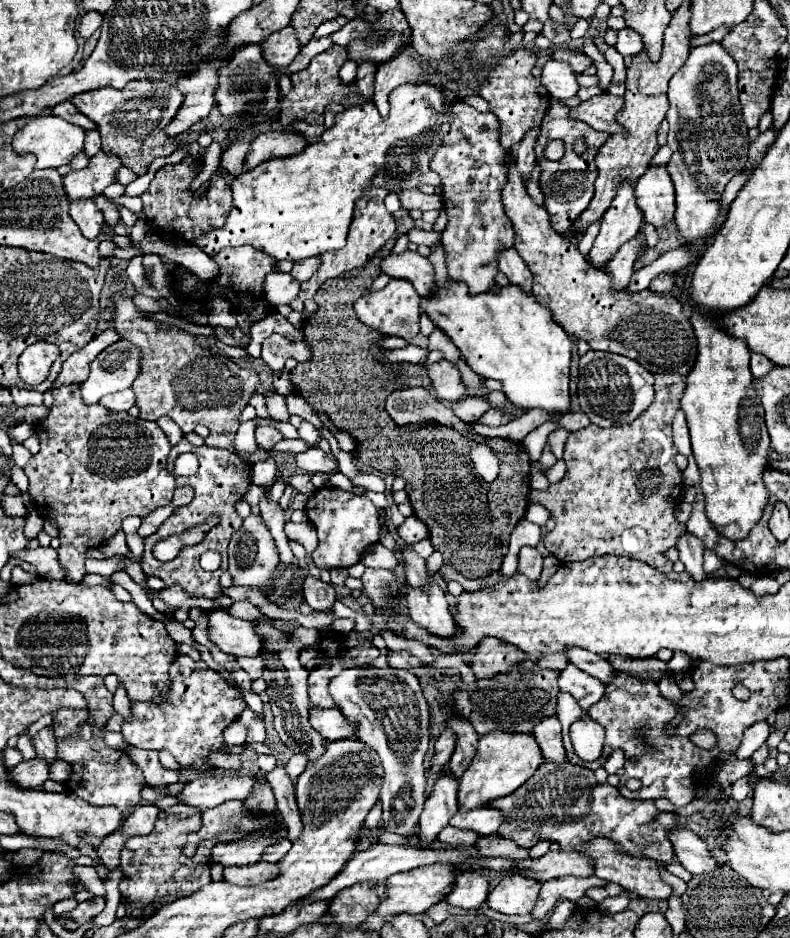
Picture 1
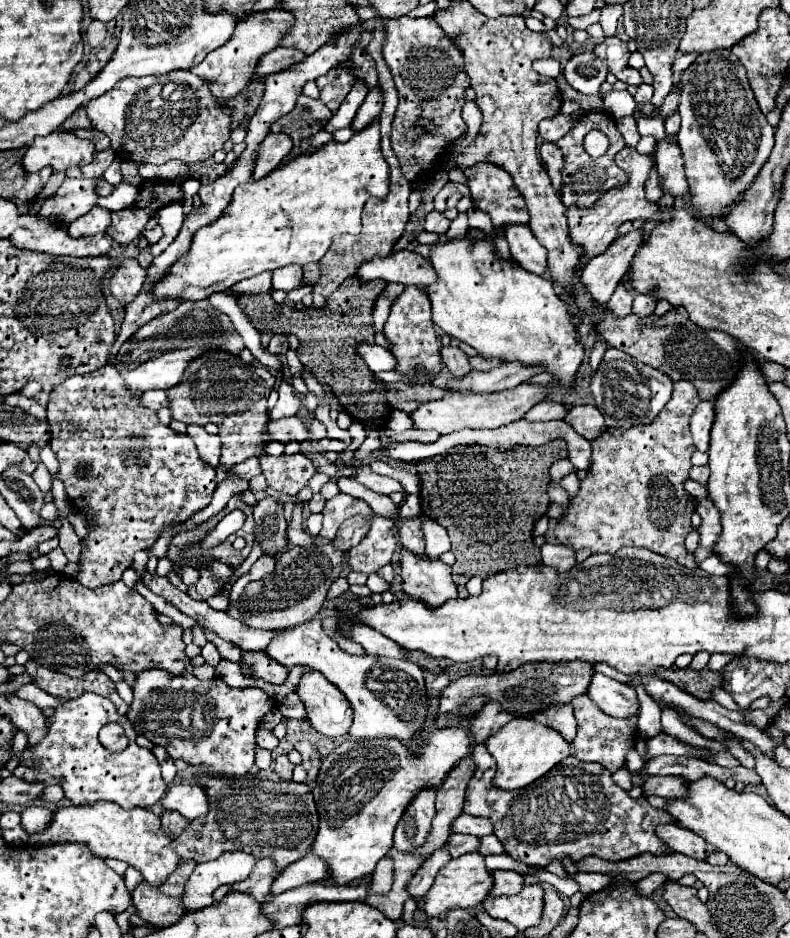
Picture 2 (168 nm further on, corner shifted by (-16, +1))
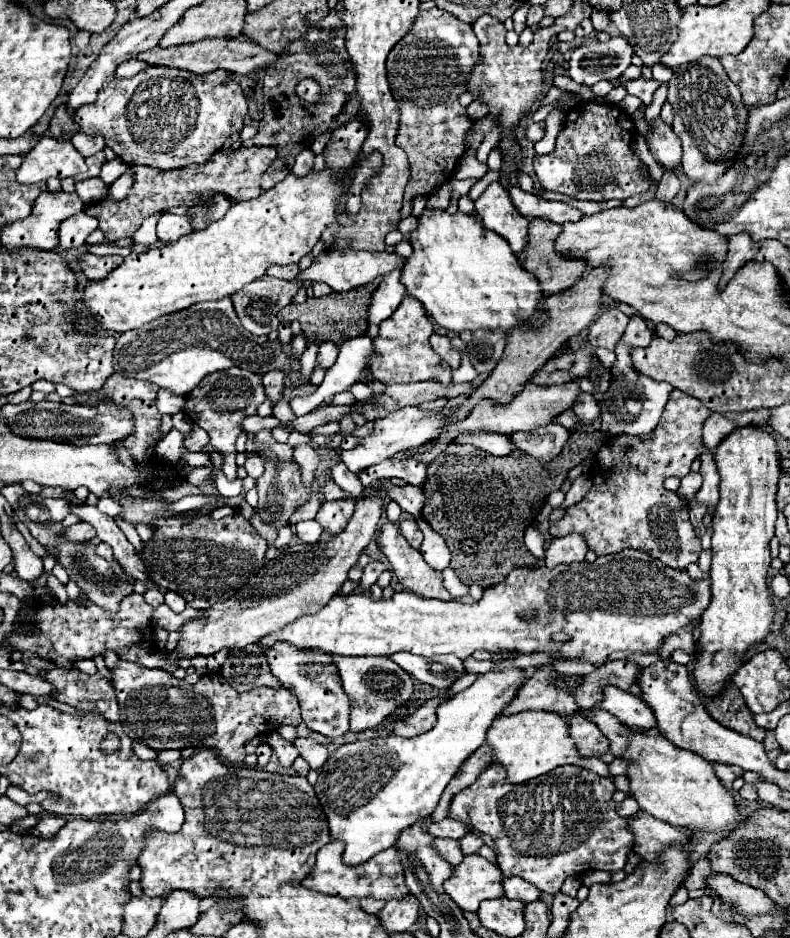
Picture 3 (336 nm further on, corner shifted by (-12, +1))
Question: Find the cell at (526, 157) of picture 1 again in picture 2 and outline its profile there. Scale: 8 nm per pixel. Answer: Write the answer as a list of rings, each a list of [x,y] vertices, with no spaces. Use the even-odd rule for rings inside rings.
[[[556,114],[556,118],[542,120],[540,128],[538,128],[542,142],[558,142],[562,136],[566,136],[574,128],[574,124],[580,118],[582,116],[578,116],[578,114]]]

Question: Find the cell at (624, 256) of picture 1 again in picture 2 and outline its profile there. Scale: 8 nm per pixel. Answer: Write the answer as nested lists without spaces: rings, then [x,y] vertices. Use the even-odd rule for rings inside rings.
[[[620,282],[608,302],[610,310],[614,310],[616,316],[628,316],[632,312],[634,302],[634,290],[628,286],[628,282]]]

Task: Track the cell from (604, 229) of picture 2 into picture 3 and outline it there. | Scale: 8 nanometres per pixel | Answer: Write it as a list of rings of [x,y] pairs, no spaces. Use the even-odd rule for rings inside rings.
[[[534,218],[528,222],[528,246],[518,254],[518,262],[524,270],[528,270],[530,274],[536,276],[536,280],[542,286],[542,296],[552,296],[558,292],[564,292],[568,288],[572,288],[584,274],[584,262],[572,262],[570,258],[560,258],[560,254],[556,254],[554,250],[554,240],[560,234],[560,226],[552,224],[552,222],[544,222],[540,218]]]

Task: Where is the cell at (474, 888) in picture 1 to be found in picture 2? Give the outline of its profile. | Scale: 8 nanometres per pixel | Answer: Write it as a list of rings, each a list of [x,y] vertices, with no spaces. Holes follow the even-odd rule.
[[[494,870],[492,872],[494,884],[490,890],[490,896],[508,896],[516,894],[520,886],[524,886],[524,880],[518,872],[506,872],[506,870]]]

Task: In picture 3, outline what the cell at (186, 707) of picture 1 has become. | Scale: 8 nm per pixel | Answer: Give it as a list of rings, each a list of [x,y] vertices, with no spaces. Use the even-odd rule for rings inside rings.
[[[120,660],[108,670],[112,672],[112,684],[114,684],[116,700],[120,706],[120,724],[122,724],[126,736],[130,736],[136,742],[148,744],[154,750],[170,750],[170,748],[182,750],[186,746],[196,746],[196,748],[204,746],[204,748],[212,748],[222,762],[242,764],[246,758],[244,744],[250,738],[262,736],[262,734],[272,734],[272,732],[276,732],[276,728],[280,724],[298,726],[302,722],[298,698],[292,696],[282,686],[256,688],[256,690],[240,694],[232,686],[228,686],[228,682],[224,682],[224,678],[218,672],[202,676],[196,684],[188,684],[186,680],[178,680],[178,678],[170,676],[170,672],[150,670],[136,662]]]

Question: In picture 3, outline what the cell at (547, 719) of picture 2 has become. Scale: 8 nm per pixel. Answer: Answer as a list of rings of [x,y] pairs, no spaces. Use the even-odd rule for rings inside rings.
[[[540,666],[536,674],[520,688],[516,698],[506,706],[504,714],[516,714],[522,710],[548,710],[560,716],[570,716],[578,710],[578,704],[572,696],[572,688],[578,686],[582,676],[566,676],[566,688],[556,684],[558,674],[552,666]]]

